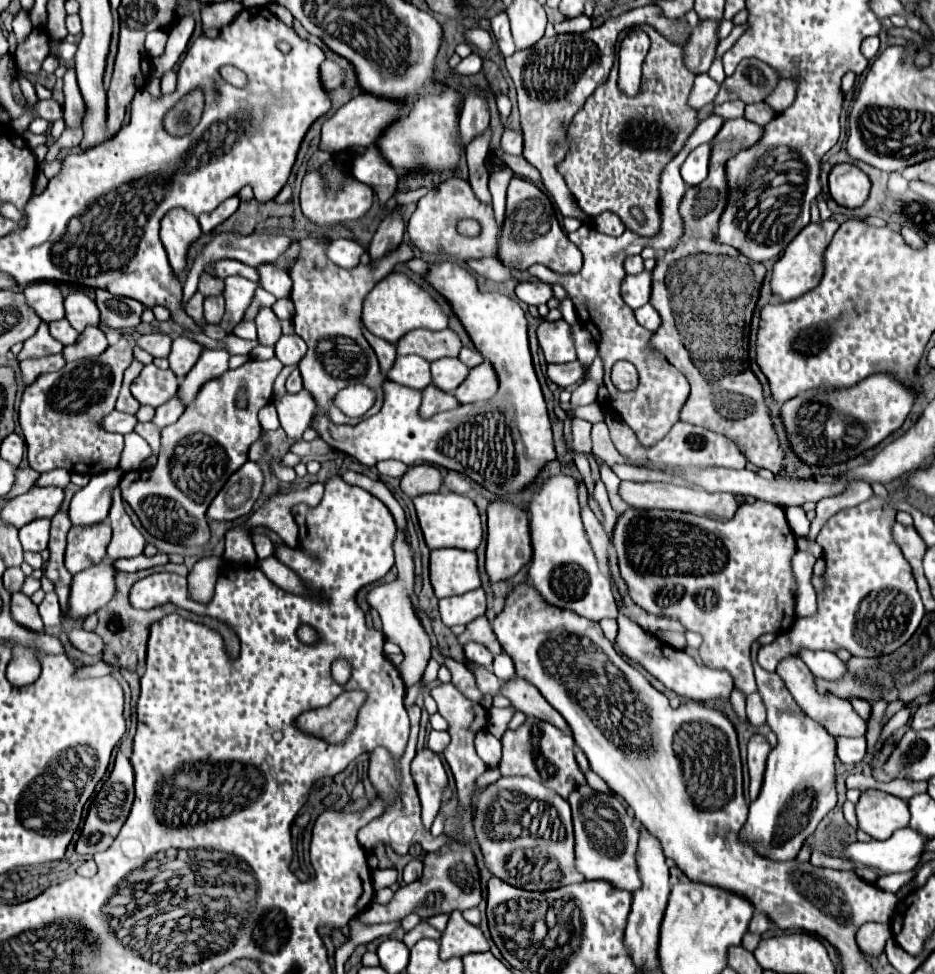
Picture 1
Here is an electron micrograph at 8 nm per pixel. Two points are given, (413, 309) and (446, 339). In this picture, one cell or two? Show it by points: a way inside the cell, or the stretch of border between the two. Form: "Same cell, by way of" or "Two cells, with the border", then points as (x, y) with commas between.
Two cells, with the border (395, 344), (406, 333), (414, 329), (422, 328), (430, 331), (441, 331), (448, 328)

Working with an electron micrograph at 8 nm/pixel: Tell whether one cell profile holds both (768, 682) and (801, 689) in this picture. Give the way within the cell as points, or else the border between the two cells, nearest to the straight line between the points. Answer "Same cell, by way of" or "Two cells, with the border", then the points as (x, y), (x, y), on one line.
Two cells, with the border (776, 672), (786, 684), (788, 691), (792, 694), (799, 708), (802, 708), (810, 717), (815, 718), (821, 724)

